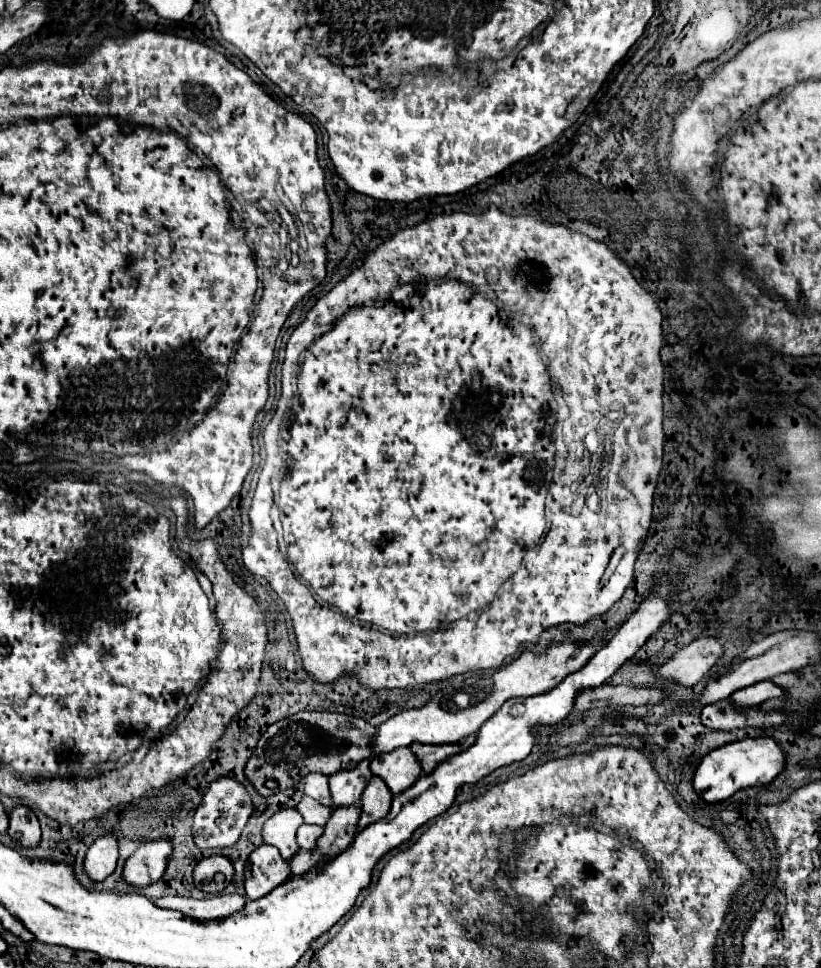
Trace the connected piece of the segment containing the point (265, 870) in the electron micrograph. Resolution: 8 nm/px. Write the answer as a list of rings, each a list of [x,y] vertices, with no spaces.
[[[262,845],[250,855],[244,881],[248,899],[254,901],[268,895],[274,887],[286,883],[286,879],[290,879],[290,865],[286,859],[282,859],[276,847]]]

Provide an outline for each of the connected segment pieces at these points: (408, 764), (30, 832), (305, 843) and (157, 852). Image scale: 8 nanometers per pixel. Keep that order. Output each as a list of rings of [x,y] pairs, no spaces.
[[[400,747],[386,755],[376,755],[370,761],[370,769],[376,777],[382,777],[392,793],[402,793],[422,775],[418,757],[410,749]]]
[[[16,805],[10,811],[8,835],[22,847],[36,847],[40,843],[40,823],[36,813],[26,805]]]
[[[302,825],[302,827],[298,829],[298,835],[296,835],[298,845],[300,845],[304,851],[310,851],[310,849],[314,851],[314,847],[316,847],[322,831],[324,831],[324,829],[318,827],[318,825]]]
[[[156,839],[142,843],[124,865],[124,879],[132,885],[146,887],[164,875],[168,859],[172,855],[170,839]]]

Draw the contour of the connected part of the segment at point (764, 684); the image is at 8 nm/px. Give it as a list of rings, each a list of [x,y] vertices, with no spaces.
[[[760,681],[760,683],[754,683],[750,687],[744,687],[744,689],[736,691],[730,699],[736,707],[745,709],[758,706],[764,703],[766,699],[774,699],[774,697],[780,699],[780,697],[786,697],[786,693],[778,685],[774,685],[772,681]]]

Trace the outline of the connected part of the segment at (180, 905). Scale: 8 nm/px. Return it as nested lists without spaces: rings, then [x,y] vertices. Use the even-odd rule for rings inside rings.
[[[166,895],[160,899],[152,899],[152,903],[162,909],[182,911],[184,915],[190,915],[194,919],[220,919],[220,917],[240,911],[246,903],[246,897],[242,897],[242,895],[214,895],[214,897],[206,897],[206,899],[194,899],[194,897]]]

